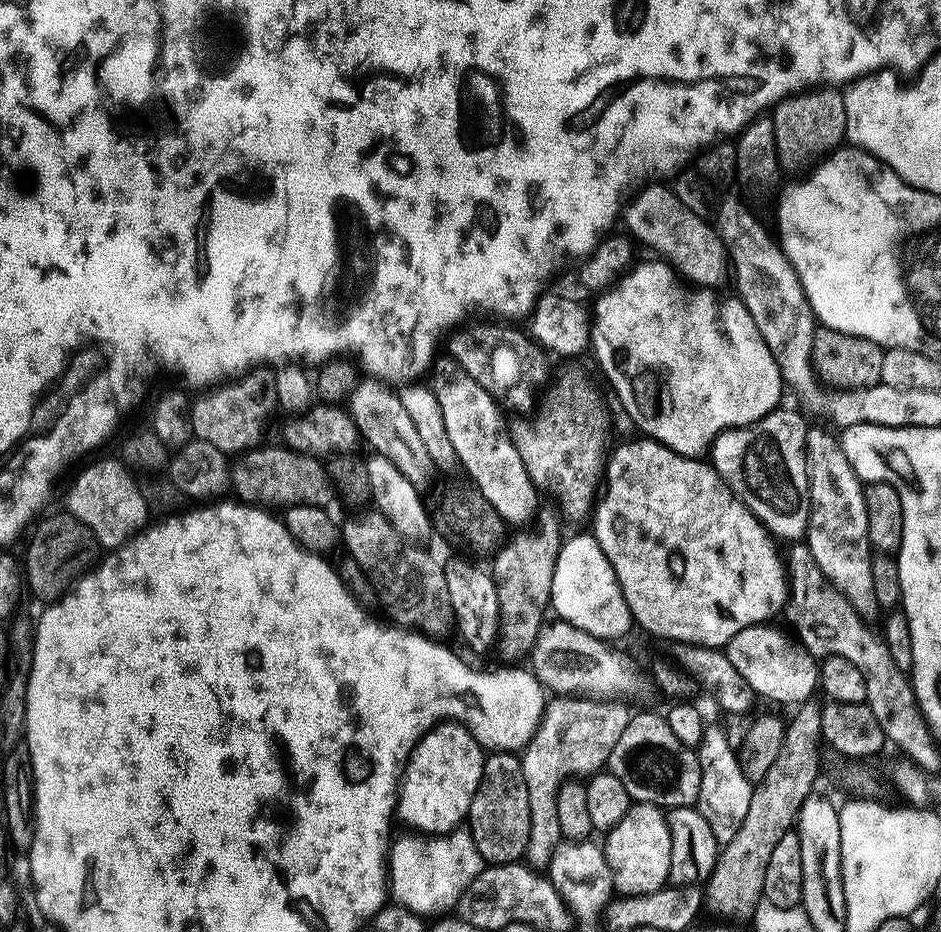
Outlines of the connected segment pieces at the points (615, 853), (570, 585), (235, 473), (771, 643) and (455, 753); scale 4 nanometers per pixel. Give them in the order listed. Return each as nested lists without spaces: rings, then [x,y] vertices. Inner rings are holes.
[[[633,803],[628,813],[603,837],[604,858],[612,871],[613,889],[621,897],[645,896],[669,881],[670,832],[666,816],[655,804]]]
[[[592,534],[572,536],[561,543],[552,579],[550,608],[553,613],[556,611],[559,619],[570,626],[578,626],[578,630],[586,630],[586,634],[594,634],[594,638],[599,640],[616,642],[619,636],[634,628],[632,612],[628,609],[618,578]]]
[[[261,446],[243,453],[231,465],[230,488],[233,493],[236,491],[235,499],[265,510],[287,510],[299,504],[313,504],[316,508],[327,509],[328,503],[334,500],[334,492],[329,485],[325,465],[317,457],[293,452],[287,446],[268,447]]]
[[[772,626],[744,628],[726,645],[726,653],[754,692],[770,700],[778,700],[789,706],[799,706],[813,699],[812,691],[818,688],[818,660],[799,639],[787,636]],[[792,639],[792,640],[791,640]]]
[[[441,722],[428,729],[420,740],[416,744],[416,749],[412,751],[411,756],[406,761],[406,767],[402,772],[402,783],[398,788],[398,816],[405,820],[408,824],[414,824],[418,829],[423,832],[448,832],[448,825],[457,824],[467,817],[468,807],[470,802],[474,798],[474,790],[478,790],[478,782],[482,778],[482,766],[484,765],[484,758],[486,752],[485,749],[480,747],[480,743],[468,732],[468,729],[464,727],[463,723],[460,722]]]

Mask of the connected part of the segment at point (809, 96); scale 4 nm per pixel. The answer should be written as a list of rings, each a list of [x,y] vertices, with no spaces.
[[[817,86],[789,96],[775,105],[770,117],[779,167],[788,172],[807,173],[821,160],[831,156],[846,140],[844,92],[832,86]]]

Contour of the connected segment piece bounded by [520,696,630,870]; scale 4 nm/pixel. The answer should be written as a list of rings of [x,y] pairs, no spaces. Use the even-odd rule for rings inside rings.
[[[556,696],[544,705],[544,716],[540,719],[534,738],[522,750],[522,774],[526,778],[526,791],[530,794],[530,836],[526,851],[527,867],[533,870],[547,869],[552,856],[562,843],[558,830],[558,792],[568,780],[587,778],[605,767],[618,734],[628,725],[630,712],[623,708],[623,703],[606,700],[589,700],[575,696]]]

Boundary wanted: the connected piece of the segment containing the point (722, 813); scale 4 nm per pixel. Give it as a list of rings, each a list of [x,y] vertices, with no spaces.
[[[705,727],[704,737],[698,749],[702,782],[700,793],[696,799],[698,811],[706,822],[710,822],[710,830],[714,830],[717,845],[723,846],[738,834],[738,826],[742,826],[742,818],[746,818],[746,810],[750,807],[750,798],[754,787],[753,781],[748,781],[728,736],[720,728]]]

